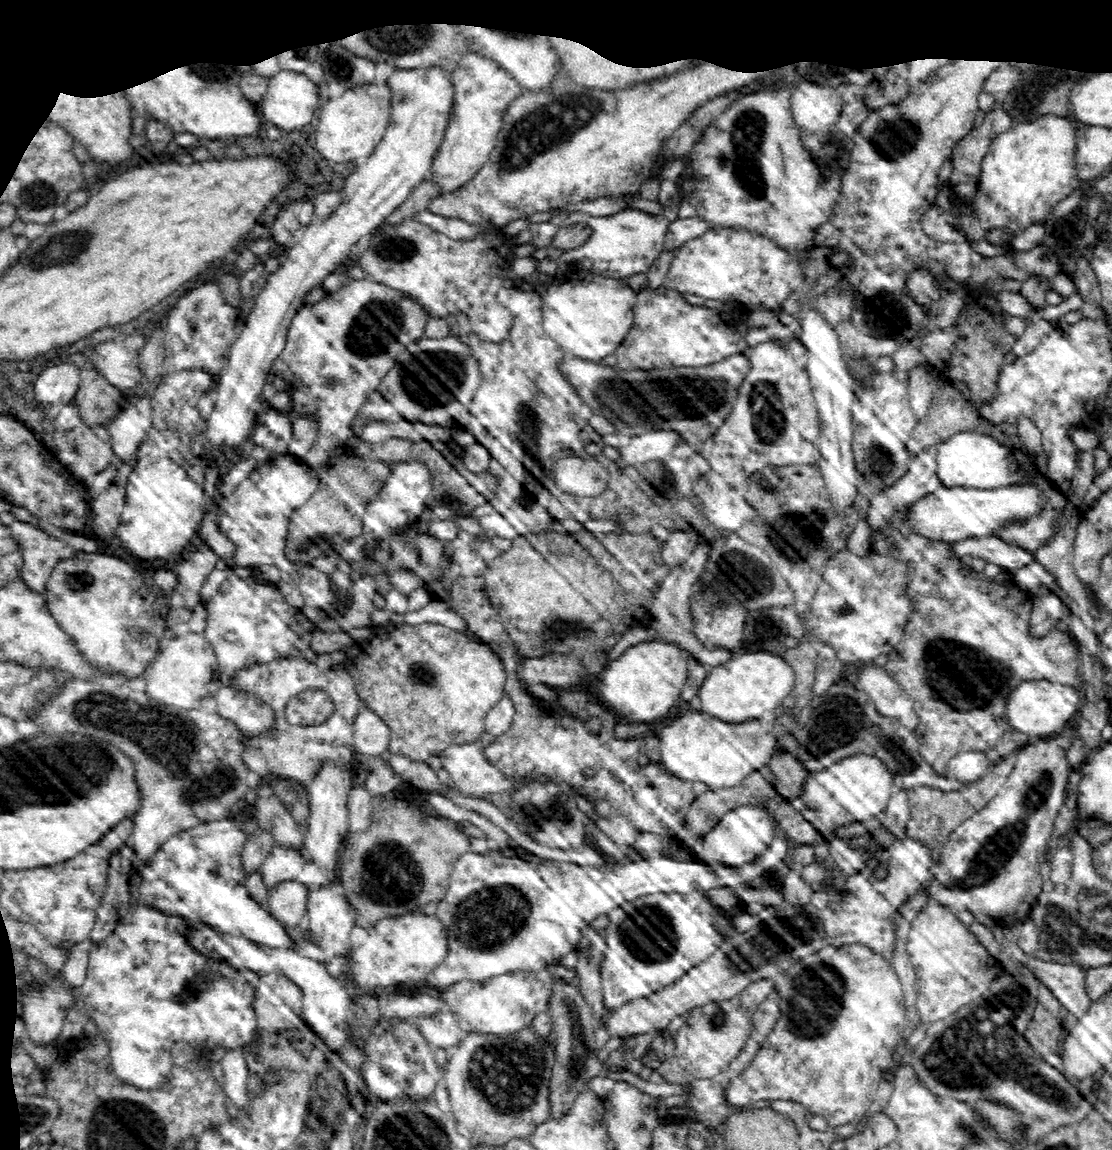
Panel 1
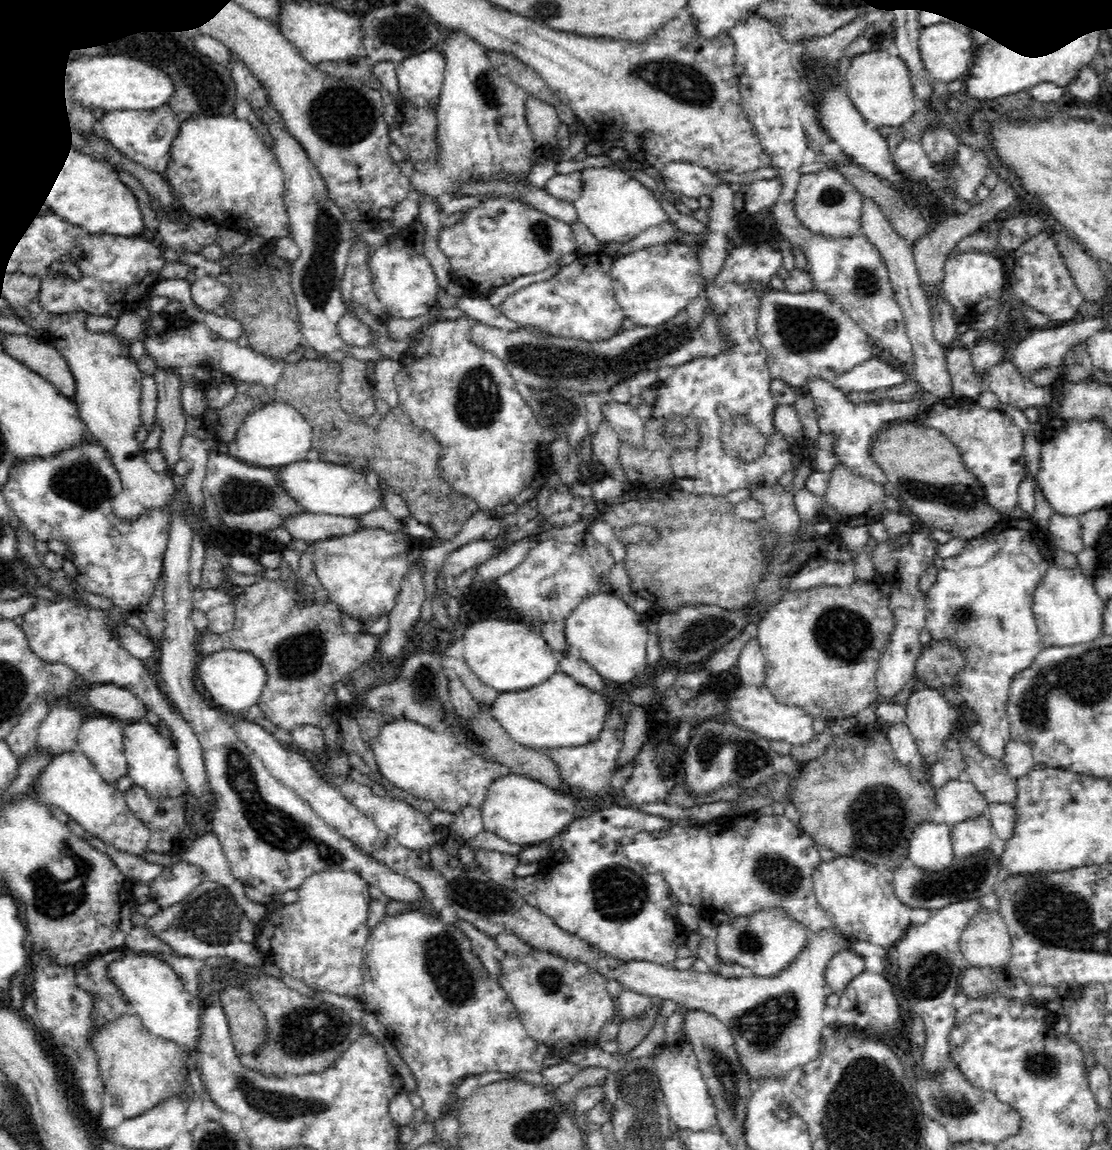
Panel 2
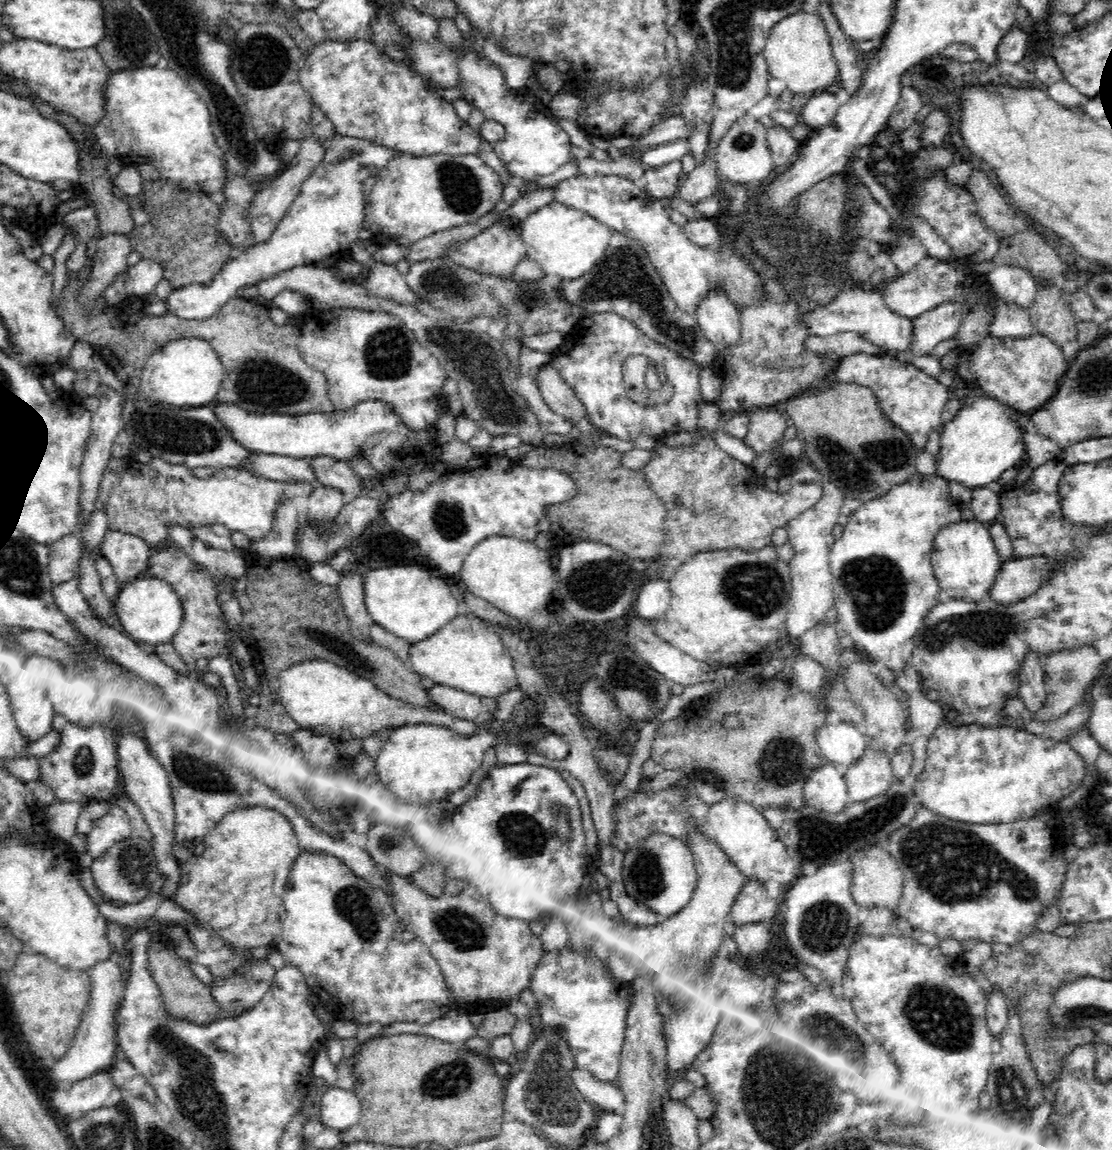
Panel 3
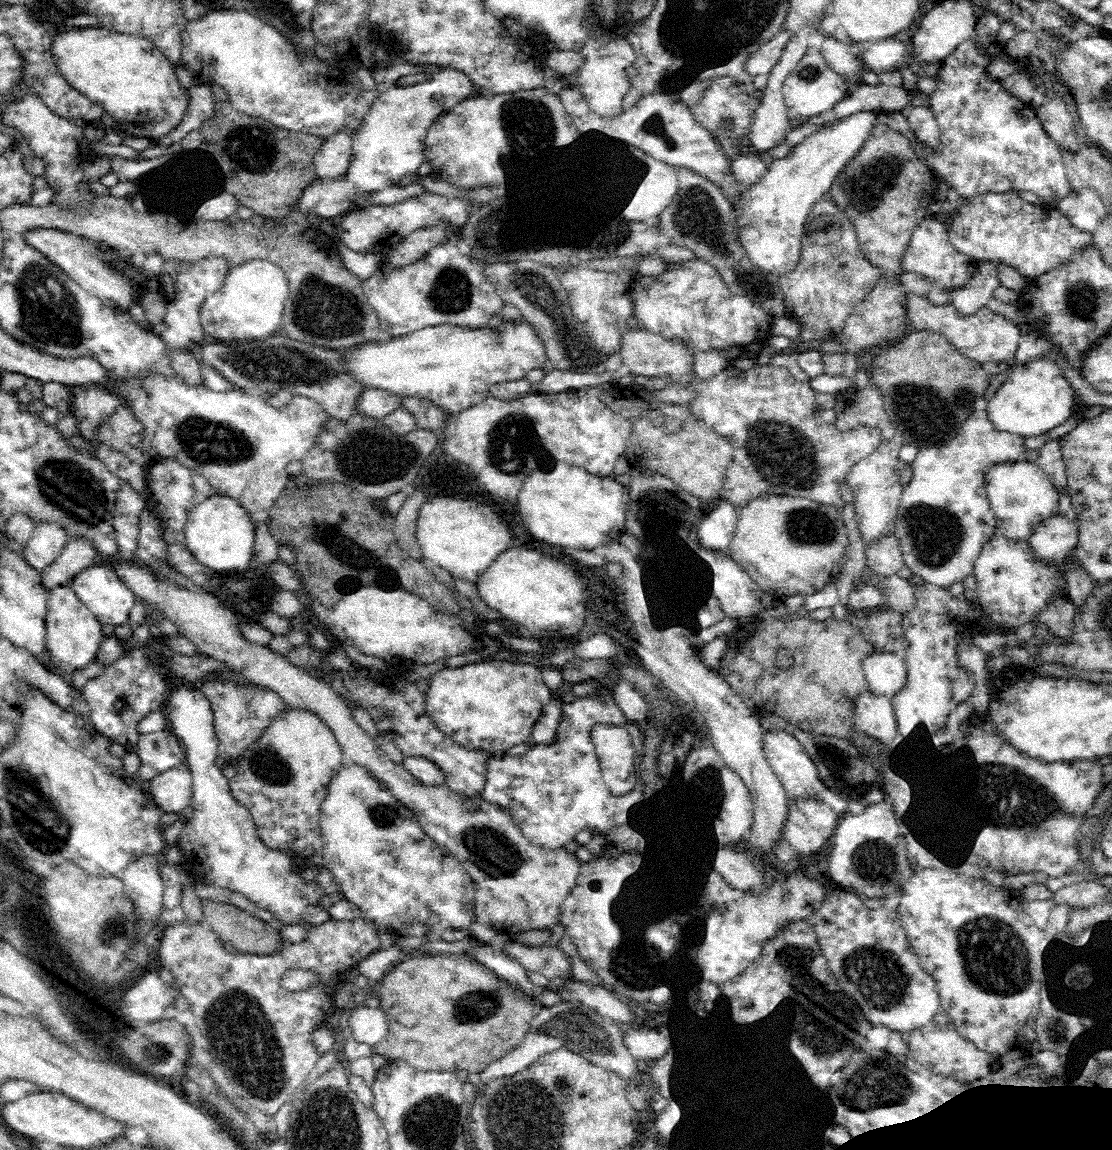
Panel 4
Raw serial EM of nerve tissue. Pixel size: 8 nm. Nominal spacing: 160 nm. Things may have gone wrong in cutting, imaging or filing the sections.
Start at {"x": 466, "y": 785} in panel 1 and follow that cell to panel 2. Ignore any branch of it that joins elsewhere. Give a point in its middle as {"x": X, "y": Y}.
{"x": 750, "y": 707}

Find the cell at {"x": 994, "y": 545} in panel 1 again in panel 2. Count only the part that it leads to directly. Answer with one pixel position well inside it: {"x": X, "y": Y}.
{"x": 311, "y": 526}

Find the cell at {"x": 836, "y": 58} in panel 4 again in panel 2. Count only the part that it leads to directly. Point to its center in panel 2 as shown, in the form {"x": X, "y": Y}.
{"x": 931, "y": 371}

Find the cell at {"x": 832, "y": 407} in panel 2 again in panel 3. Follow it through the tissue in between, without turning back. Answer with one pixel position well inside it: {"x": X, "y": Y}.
{"x": 715, "y": 314}

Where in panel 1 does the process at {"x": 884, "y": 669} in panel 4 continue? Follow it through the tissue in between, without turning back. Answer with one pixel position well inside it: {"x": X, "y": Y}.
{"x": 281, "y": 864}

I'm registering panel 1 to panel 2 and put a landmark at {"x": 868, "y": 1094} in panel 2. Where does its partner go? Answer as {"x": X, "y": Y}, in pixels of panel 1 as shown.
{"x": 408, "y": 1136}

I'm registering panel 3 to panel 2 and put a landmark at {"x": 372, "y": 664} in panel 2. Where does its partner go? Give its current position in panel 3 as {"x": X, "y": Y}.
{"x": 278, "y": 610}

